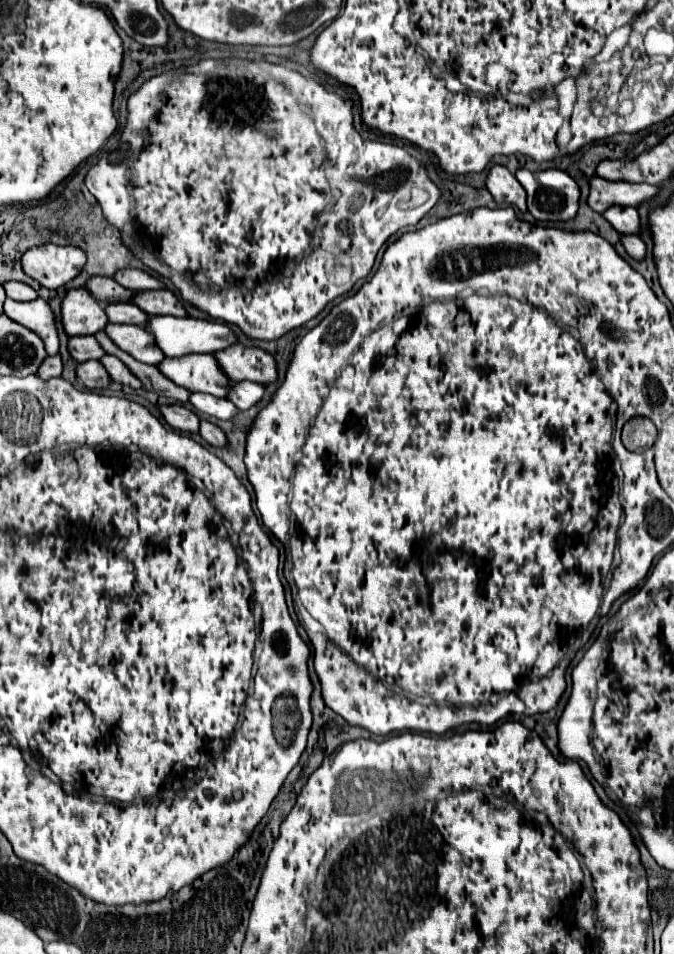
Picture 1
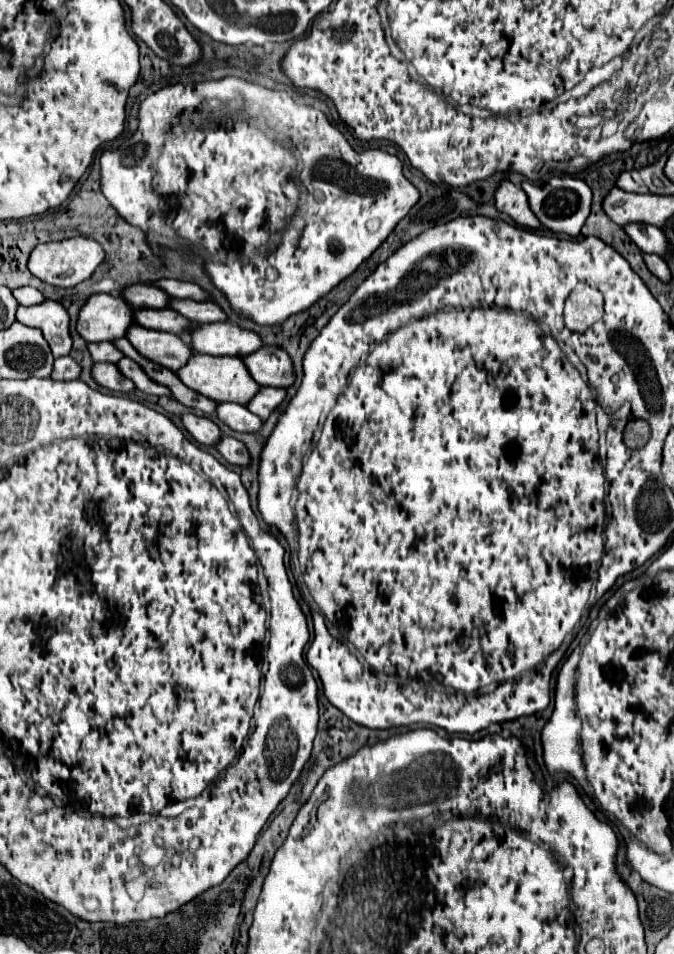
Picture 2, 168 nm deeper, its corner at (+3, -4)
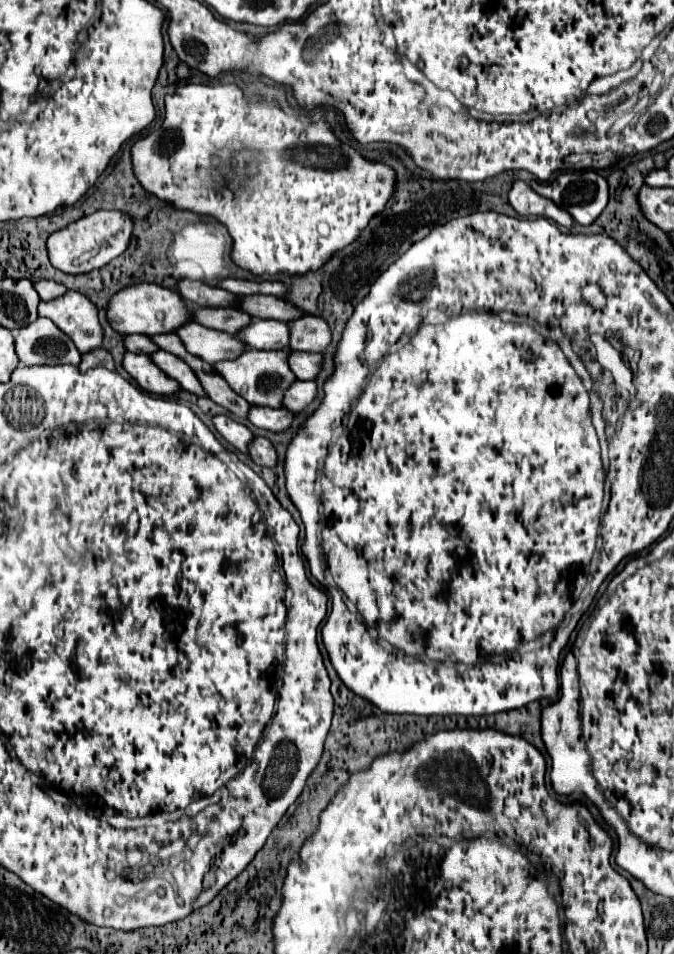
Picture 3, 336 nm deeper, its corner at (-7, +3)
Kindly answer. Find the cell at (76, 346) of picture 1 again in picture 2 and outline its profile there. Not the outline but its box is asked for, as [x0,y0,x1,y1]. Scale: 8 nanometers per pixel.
[89,342,123,362]

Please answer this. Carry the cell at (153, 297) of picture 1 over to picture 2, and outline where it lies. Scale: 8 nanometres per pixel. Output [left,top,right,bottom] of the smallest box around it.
[169,300,227,324]

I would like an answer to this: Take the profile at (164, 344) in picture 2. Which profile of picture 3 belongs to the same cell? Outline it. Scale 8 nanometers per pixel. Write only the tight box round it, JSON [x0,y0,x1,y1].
[175,323,245,363]

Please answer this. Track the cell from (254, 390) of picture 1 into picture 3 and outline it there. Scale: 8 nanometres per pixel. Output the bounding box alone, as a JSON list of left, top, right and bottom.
[283,381,317,413]

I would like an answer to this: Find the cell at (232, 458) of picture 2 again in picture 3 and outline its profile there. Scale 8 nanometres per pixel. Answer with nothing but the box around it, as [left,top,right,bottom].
[249,437,277,467]

